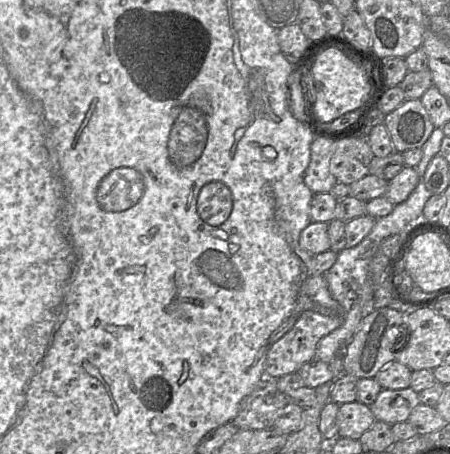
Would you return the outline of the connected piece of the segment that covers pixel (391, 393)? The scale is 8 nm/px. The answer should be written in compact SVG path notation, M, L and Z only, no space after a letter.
M411 387L398 390L382 388L370 408L377 421L393 425L407 421L412 410L419 404L418 393Z

